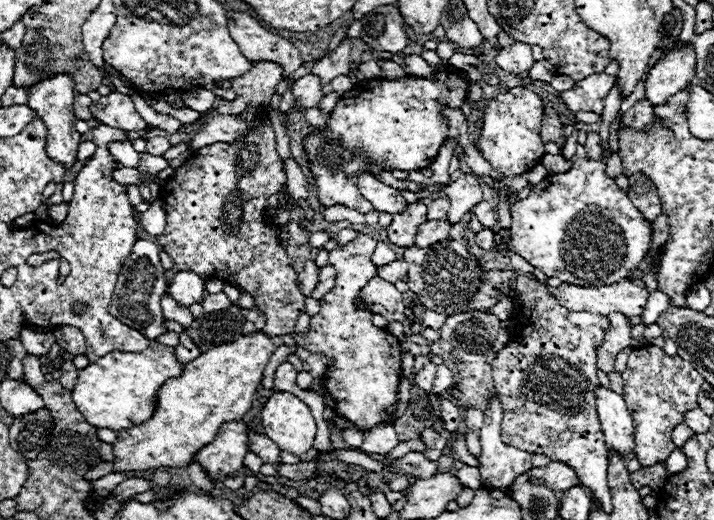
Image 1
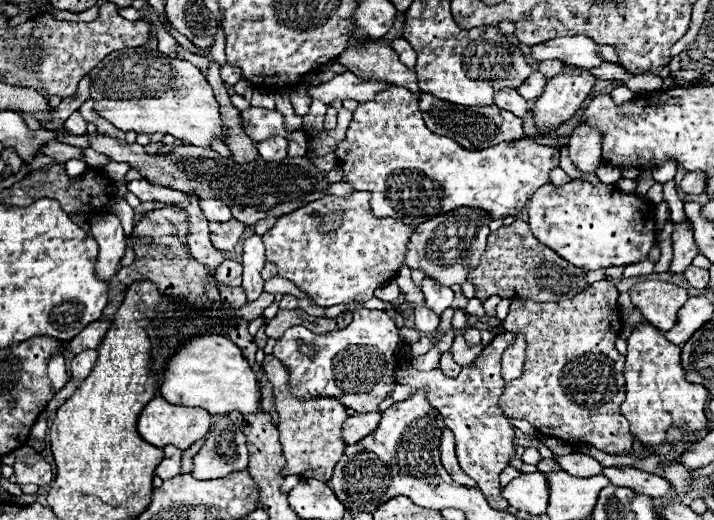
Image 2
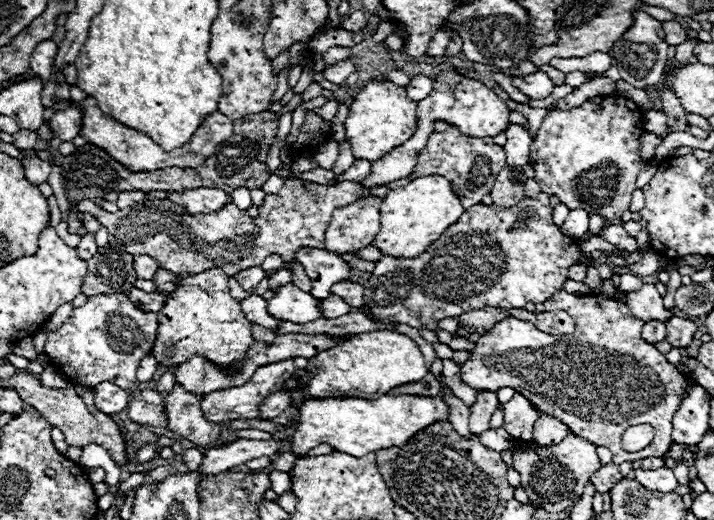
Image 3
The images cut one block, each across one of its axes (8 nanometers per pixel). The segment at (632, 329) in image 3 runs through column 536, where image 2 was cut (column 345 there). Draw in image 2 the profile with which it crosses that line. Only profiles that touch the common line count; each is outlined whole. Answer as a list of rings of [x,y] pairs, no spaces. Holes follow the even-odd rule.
[[[356,308],[354,320],[348,328],[318,335],[304,326],[294,326],[278,338],[278,344],[272,350],[272,356],[278,358],[290,372],[288,388],[292,396],[300,400],[312,398],[338,398],[344,408],[356,412],[376,410],[380,412],[380,402],[384,402],[396,386],[394,372],[402,366],[396,360],[396,346],[400,334],[386,310]],[[300,342],[316,348],[316,356],[308,358],[300,352]],[[360,346],[360,348],[352,348]]]

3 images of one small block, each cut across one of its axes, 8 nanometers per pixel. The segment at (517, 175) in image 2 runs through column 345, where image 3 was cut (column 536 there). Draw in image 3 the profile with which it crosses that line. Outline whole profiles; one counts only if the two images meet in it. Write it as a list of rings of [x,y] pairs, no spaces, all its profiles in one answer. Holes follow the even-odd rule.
[[[596,96],[572,110],[552,110],[530,146],[530,160],[542,164],[534,178],[542,192],[548,196],[556,194],[570,210],[584,208],[588,214],[602,214],[606,220],[620,220],[620,216],[630,208],[632,192],[636,190],[636,178],[646,166],[640,158],[640,138],[644,134],[644,114],[642,108],[624,96]]]

